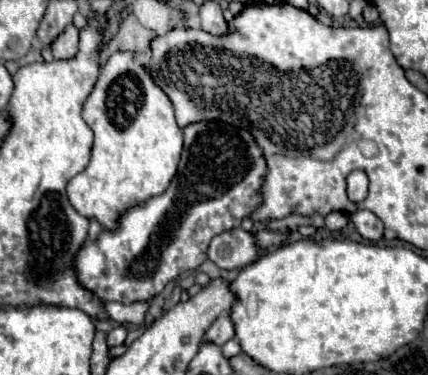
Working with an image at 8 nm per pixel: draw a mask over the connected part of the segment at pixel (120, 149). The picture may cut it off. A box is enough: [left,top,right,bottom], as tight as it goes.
[66,53,182,229]

